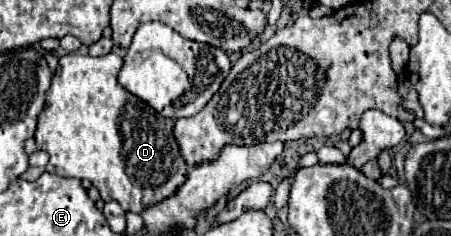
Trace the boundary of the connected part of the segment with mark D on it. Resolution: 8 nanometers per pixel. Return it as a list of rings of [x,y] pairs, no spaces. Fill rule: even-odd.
[[[68,53],[60,57],[58,69],[52,77],[52,87],[46,91],[46,105],[38,117],[34,133],[36,147],[50,155],[46,165],[48,173],[60,177],[88,179],[100,191],[104,201],[118,201],[126,213],[142,213],[146,207],[158,205],[172,197],[188,179],[188,165],[180,155],[180,147],[172,133],[174,121],[162,117],[148,103],[128,93],[118,85],[116,77],[122,69],[122,57],[108,53],[104,57],[90,57]],[[124,173],[130,183],[124,183]]]

